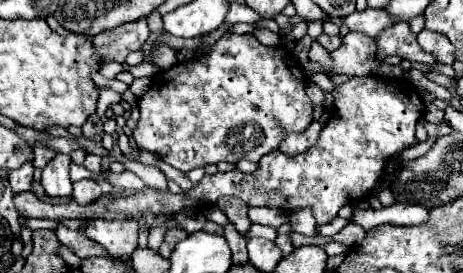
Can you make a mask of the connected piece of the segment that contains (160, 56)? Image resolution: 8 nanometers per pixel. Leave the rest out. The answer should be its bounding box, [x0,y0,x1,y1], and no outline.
[152,45,178,69]

